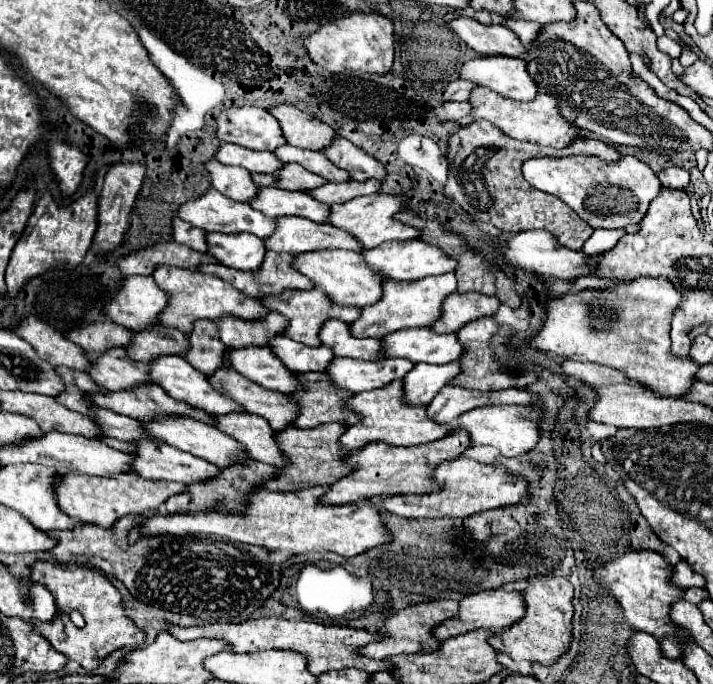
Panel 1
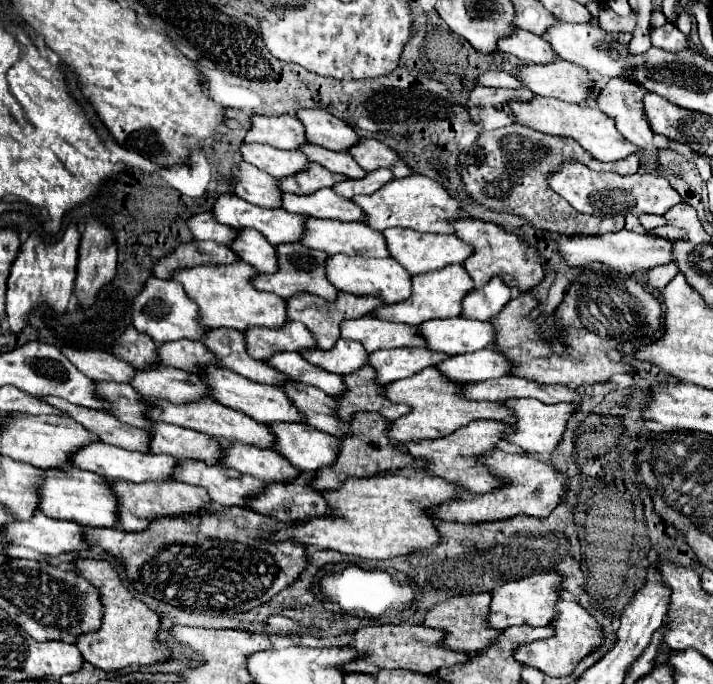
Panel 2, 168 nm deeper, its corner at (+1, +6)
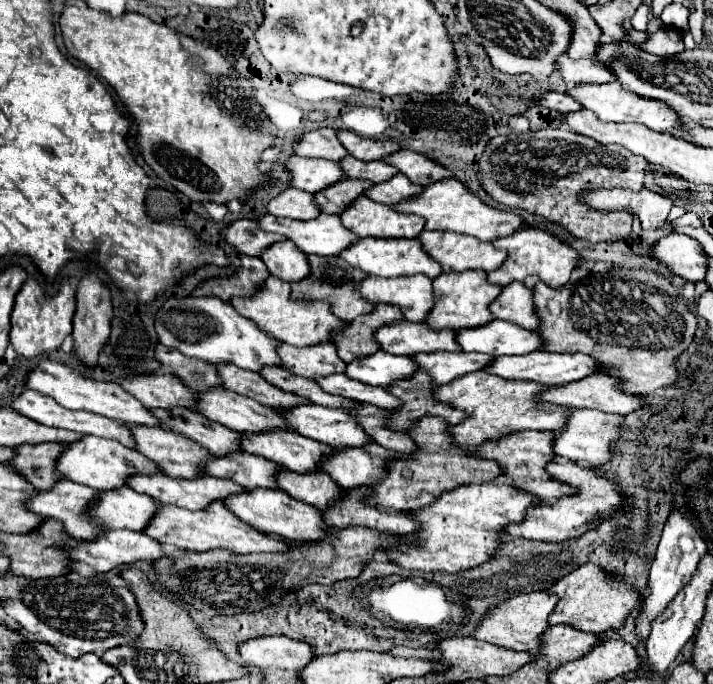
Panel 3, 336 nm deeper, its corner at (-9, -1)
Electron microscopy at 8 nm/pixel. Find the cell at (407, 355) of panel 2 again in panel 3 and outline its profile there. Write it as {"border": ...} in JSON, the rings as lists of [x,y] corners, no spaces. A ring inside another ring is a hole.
{"border":[[[432,352],[432,354],[416,354],[420,370],[428,372],[438,386],[452,382],[470,372],[478,372],[492,364],[494,356],[476,354],[476,352]]]}

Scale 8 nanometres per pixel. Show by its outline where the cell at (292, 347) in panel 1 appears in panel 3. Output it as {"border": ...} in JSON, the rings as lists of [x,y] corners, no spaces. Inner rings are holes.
{"border":[[[378,350],[368,358],[350,362],[346,368],[346,376],[370,386],[388,388],[398,380],[410,378],[416,370],[418,364],[414,362],[412,356],[394,356],[384,350]]]}

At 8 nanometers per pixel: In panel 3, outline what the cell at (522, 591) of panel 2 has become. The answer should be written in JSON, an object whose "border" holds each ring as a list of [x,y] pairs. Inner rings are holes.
{"border":[[[592,562],[560,578],[548,592],[560,596],[560,602],[550,614],[550,624],[570,624],[578,626],[578,630],[590,630],[592,634],[604,634],[622,628],[630,612],[640,602],[640,594],[634,586],[612,578],[610,572]]]}

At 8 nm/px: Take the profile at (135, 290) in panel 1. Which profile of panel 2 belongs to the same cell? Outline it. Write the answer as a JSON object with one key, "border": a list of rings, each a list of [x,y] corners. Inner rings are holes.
{"border":[[[150,277],[142,291],[136,295],[134,305],[132,305],[132,325],[140,331],[150,335],[158,345],[166,343],[166,341],[176,341],[176,339],[202,339],[202,333],[206,331],[206,327],[200,327],[198,321],[198,307],[192,299],[188,299],[188,295],[184,293],[182,285],[174,279],[156,279]]]}

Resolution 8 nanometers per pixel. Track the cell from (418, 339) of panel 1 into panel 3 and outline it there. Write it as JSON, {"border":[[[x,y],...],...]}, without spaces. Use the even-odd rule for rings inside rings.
{"border":[[[494,320],[480,328],[458,330],[458,344],[464,352],[484,352],[494,356],[530,354],[542,350],[544,340],[534,330],[524,330],[508,320]]]}

